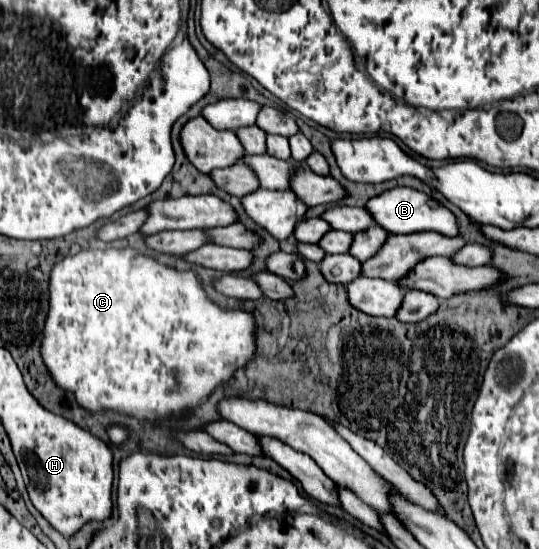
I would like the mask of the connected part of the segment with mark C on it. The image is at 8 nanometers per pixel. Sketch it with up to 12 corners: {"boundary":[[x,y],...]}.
{"boundary":[[133,248],[51,272],[43,362],[87,410],[183,416],[255,320]]}

